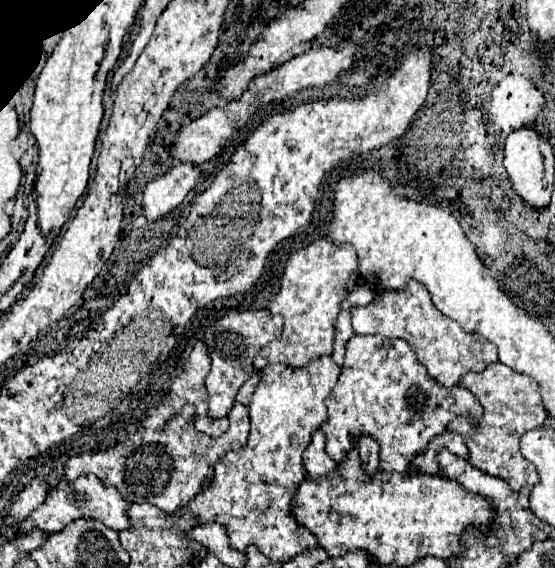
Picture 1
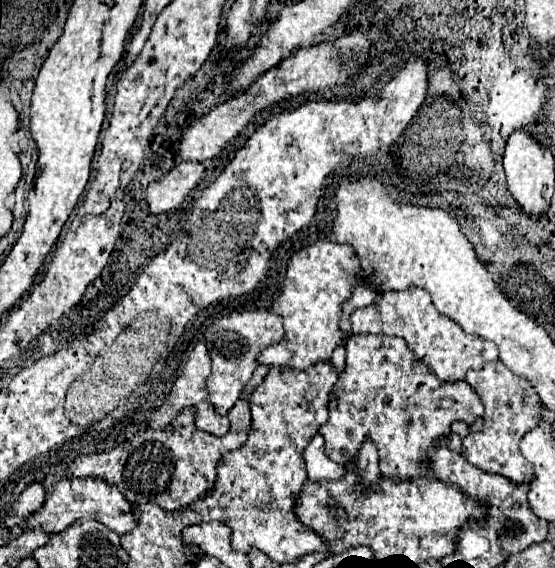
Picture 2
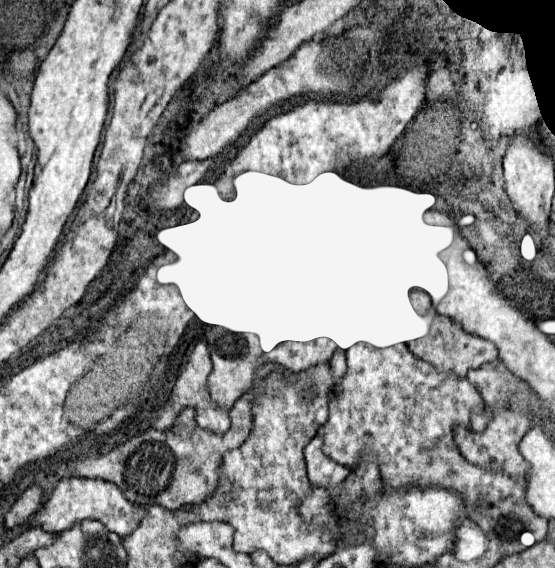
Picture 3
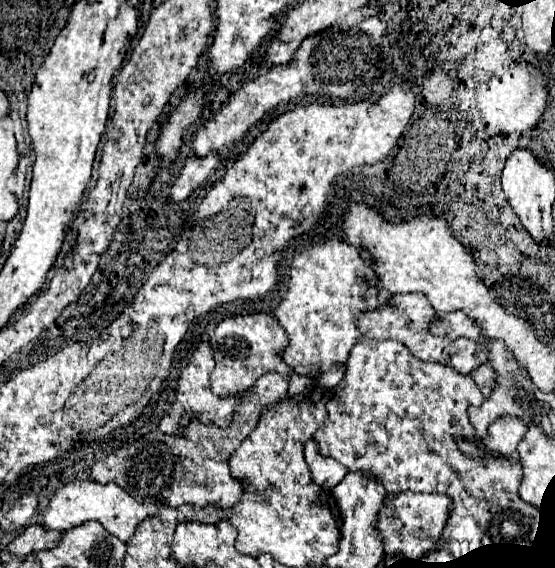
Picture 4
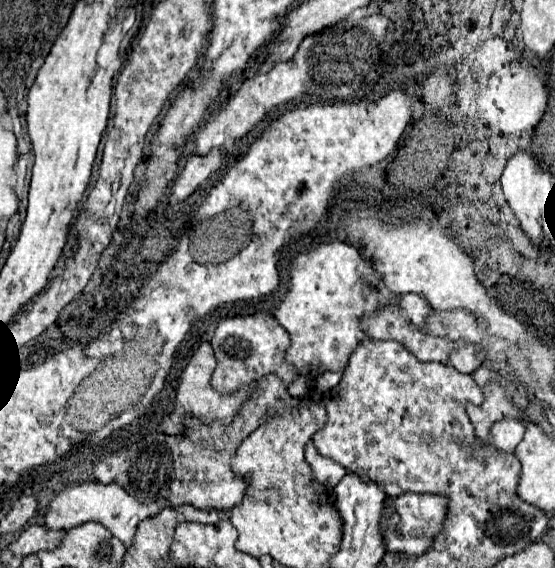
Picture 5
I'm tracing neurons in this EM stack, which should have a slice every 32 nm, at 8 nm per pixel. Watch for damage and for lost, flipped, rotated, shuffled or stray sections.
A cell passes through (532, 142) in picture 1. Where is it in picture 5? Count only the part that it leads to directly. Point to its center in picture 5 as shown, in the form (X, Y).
(529, 191)

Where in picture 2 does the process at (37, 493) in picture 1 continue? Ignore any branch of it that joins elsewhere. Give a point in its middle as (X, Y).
(33, 497)

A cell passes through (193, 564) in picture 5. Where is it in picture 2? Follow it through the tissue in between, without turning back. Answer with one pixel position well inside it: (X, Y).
(214, 539)

